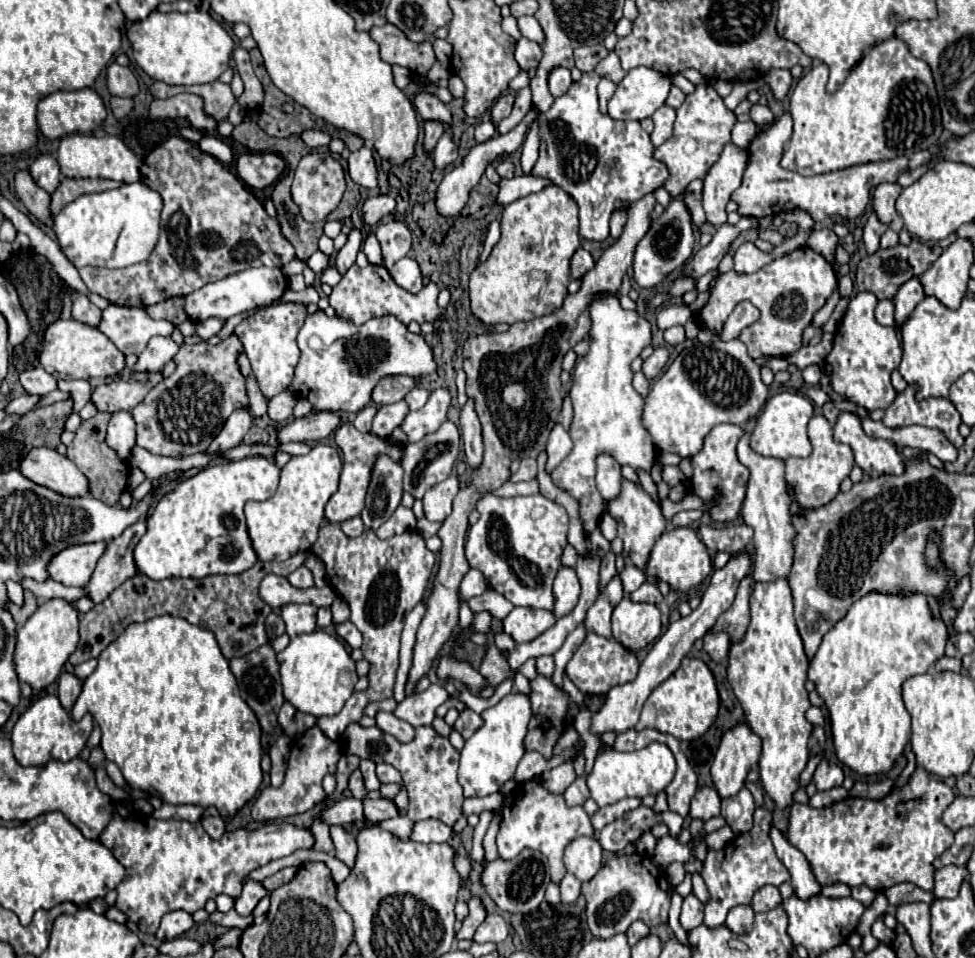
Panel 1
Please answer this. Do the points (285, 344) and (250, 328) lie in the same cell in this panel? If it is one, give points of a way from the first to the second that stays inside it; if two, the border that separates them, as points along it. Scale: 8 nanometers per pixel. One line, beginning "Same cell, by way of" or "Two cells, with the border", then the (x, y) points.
Same cell, by way of (268, 332)

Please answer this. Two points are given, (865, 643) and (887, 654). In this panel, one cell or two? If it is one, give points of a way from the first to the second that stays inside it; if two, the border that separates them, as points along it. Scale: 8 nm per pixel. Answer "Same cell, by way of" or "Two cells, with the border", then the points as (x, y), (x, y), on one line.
Same cell, by way of (876, 647)

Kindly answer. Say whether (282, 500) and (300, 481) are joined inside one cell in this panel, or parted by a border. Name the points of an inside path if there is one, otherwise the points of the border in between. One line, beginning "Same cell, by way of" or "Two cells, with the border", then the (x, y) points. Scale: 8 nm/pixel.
Same cell, by way of (298, 499)

